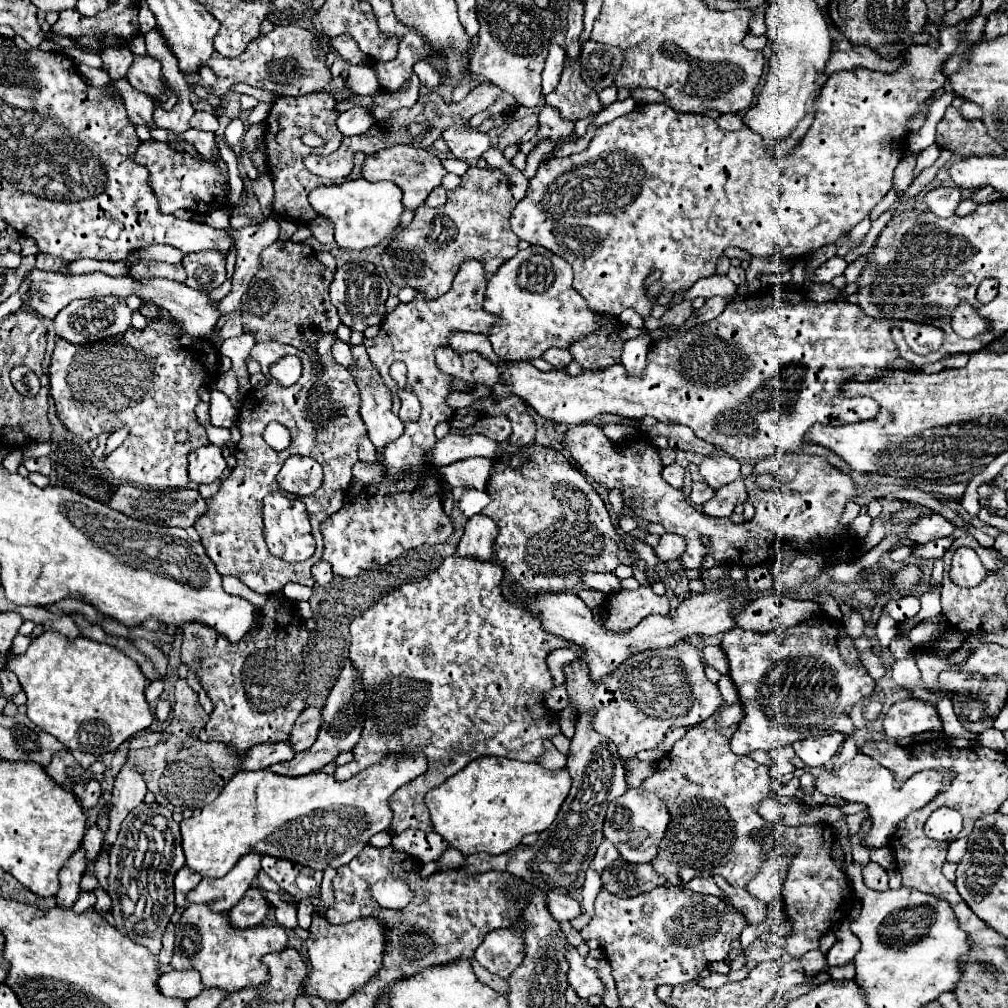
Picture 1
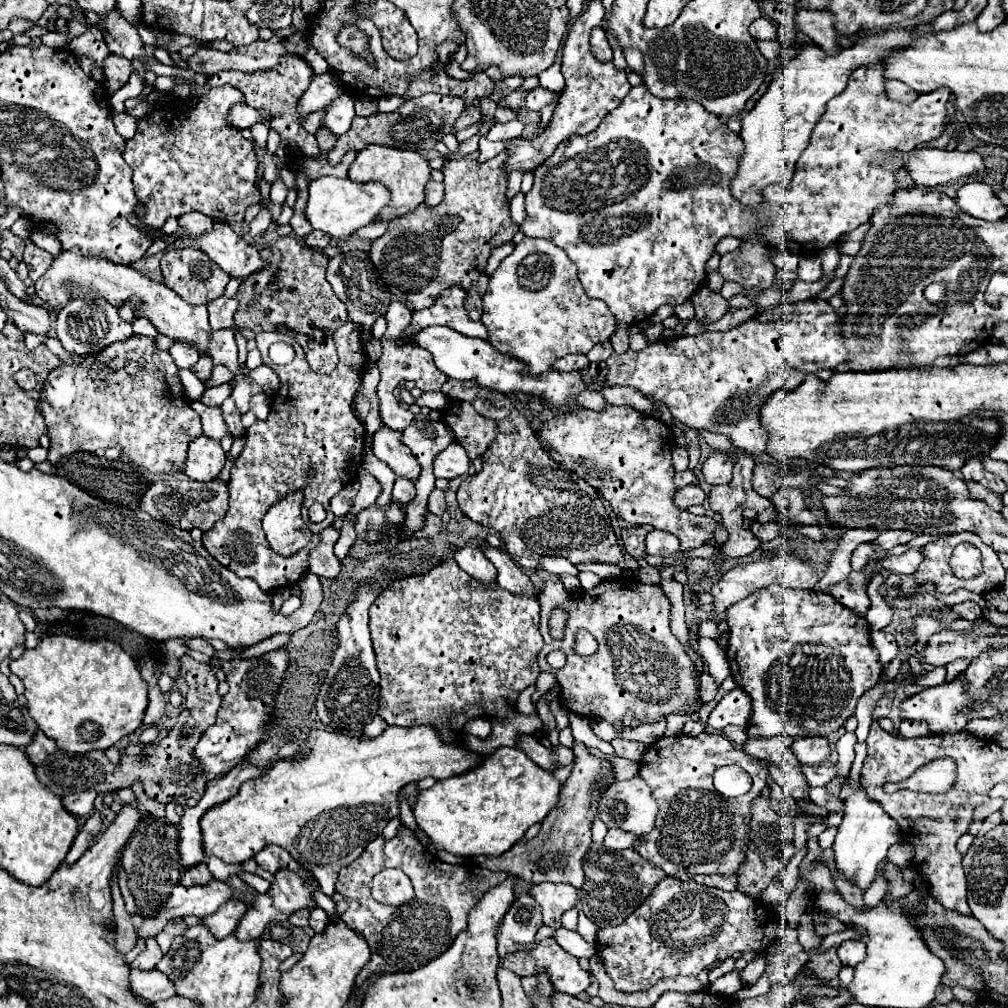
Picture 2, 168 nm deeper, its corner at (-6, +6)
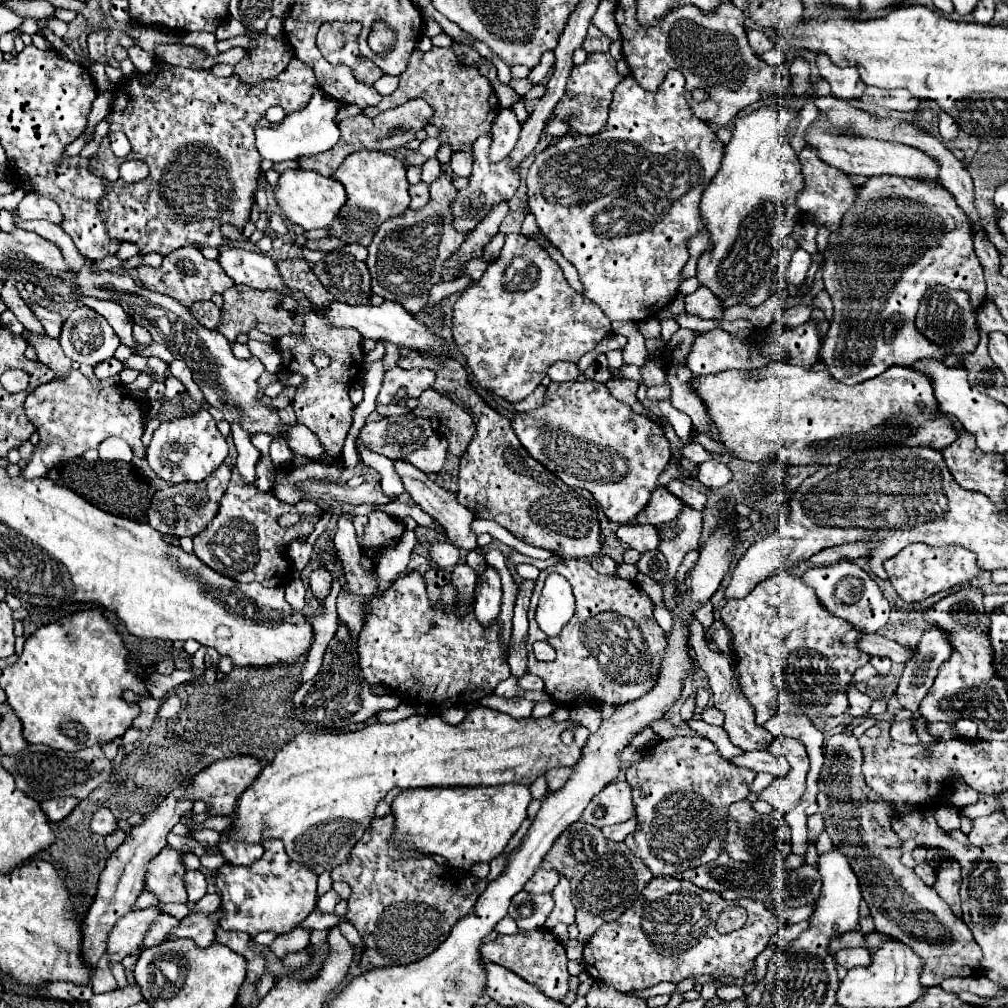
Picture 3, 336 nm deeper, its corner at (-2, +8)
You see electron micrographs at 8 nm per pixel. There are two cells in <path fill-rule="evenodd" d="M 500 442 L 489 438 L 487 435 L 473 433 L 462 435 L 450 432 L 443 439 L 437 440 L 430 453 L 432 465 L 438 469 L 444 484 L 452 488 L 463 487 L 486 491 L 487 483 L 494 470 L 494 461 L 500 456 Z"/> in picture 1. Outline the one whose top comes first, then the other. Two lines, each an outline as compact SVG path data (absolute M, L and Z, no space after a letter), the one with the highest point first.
M452 431L443 439L437 440L430 453L430 459L436 469L467 458L481 457L496 461L500 456L499 444L500 442L487 435L478 433L462 435Z
M467 458L438 469L444 484L452 488L463 487L486 491L494 470L494 461L488 458Z

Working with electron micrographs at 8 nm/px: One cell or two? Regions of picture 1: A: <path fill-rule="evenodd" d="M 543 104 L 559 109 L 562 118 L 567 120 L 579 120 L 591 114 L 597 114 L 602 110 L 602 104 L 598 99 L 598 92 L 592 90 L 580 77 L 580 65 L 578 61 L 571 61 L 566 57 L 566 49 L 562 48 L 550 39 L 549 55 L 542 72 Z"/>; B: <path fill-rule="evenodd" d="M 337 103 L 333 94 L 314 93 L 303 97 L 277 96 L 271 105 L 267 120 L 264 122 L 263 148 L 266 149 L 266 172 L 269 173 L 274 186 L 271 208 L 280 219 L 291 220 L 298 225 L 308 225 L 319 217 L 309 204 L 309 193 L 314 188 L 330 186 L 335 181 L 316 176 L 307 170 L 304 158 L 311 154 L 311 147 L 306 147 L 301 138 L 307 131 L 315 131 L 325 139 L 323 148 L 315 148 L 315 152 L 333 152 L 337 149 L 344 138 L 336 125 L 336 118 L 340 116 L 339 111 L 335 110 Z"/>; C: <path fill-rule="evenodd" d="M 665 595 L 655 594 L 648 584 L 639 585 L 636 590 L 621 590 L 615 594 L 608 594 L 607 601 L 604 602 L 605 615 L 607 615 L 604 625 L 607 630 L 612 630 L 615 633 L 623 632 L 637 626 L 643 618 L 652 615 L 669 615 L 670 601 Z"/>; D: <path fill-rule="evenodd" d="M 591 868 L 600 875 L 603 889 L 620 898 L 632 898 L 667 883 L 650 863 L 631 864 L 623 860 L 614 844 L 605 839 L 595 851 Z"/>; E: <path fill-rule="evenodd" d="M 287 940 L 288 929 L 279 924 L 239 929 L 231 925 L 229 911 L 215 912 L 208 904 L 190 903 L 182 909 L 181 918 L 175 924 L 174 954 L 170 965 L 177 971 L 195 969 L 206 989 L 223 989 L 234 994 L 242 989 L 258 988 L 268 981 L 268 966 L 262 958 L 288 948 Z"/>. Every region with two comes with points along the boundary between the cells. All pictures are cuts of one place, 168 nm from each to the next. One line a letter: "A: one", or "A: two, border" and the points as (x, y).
A: two, border (566, 58), (556, 85), (543, 96)
B: one
C: one
D: two, border (619, 857), (609, 865), (599, 874)
E: one

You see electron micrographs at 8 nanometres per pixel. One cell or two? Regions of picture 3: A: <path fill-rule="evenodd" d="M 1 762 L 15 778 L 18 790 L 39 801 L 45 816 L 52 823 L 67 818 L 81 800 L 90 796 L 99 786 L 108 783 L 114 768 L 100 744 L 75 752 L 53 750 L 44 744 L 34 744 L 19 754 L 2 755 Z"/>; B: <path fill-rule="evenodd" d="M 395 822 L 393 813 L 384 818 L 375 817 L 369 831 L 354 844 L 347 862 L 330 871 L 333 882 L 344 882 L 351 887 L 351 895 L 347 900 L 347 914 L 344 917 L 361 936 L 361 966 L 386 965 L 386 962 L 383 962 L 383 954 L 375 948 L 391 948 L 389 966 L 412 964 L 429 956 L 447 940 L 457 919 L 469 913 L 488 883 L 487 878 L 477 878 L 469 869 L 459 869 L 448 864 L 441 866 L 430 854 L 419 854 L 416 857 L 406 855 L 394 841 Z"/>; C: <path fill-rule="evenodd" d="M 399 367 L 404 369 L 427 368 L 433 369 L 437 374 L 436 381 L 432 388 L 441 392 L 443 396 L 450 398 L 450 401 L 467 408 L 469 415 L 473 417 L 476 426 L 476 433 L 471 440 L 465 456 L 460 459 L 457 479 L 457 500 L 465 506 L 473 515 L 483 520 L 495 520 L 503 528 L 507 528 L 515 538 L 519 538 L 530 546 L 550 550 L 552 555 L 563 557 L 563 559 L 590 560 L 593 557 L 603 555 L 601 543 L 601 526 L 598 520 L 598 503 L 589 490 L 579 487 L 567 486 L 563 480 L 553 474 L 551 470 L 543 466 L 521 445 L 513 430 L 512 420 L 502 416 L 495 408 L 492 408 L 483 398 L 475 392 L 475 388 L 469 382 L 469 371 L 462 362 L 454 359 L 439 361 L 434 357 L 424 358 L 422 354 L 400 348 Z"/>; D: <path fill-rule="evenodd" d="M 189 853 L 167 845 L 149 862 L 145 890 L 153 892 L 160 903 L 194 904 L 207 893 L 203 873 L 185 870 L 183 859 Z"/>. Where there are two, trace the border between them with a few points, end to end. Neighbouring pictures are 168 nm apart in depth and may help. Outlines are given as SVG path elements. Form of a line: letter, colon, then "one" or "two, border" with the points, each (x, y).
A: two, border (80, 800), (73, 796), (58, 796), (46, 799), (41, 803)
B: one
C: one
D: two, border (187, 870), (184, 874), (183, 883), (188, 901)

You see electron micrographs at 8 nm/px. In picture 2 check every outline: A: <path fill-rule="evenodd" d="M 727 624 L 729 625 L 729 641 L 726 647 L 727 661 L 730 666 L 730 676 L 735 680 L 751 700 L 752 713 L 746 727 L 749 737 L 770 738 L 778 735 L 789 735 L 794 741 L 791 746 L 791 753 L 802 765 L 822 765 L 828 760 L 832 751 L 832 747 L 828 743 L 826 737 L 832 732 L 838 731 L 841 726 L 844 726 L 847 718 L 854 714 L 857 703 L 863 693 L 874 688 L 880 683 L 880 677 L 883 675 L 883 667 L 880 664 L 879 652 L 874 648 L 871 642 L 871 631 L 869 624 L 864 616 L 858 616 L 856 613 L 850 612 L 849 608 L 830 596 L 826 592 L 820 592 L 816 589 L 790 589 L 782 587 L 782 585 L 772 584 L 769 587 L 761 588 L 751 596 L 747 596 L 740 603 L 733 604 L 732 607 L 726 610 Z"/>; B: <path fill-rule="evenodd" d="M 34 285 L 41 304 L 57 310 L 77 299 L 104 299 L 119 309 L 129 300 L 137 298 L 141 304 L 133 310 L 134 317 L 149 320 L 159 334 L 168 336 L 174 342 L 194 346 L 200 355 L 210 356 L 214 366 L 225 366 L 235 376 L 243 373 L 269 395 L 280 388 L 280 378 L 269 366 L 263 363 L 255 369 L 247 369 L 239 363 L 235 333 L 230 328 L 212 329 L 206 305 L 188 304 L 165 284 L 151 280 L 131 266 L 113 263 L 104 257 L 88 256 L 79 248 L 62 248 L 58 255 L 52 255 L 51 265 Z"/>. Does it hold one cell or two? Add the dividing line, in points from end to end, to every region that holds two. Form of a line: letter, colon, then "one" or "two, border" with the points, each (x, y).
A: two, border (825, 737), (821, 735), (807, 735), (793, 738)
B: one

